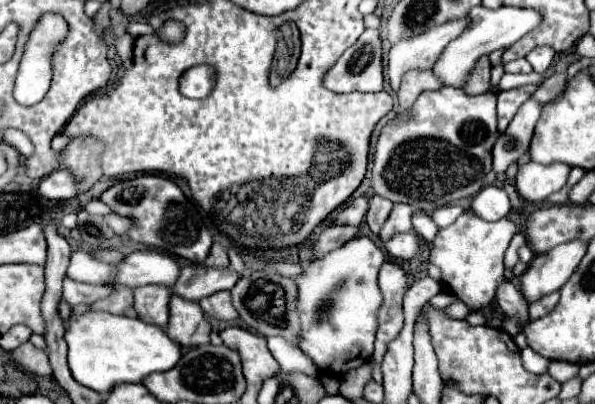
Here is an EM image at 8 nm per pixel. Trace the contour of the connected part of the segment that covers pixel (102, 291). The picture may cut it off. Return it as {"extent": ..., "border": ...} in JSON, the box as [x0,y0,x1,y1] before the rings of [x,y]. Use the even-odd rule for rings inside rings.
{"extent":[62,278,112,308],"border":[[[64,278],[64,292],[62,298],[74,308],[78,304],[92,306],[94,302],[108,298],[112,292],[112,286],[88,286],[88,284],[76,284],[70,278]]]}

